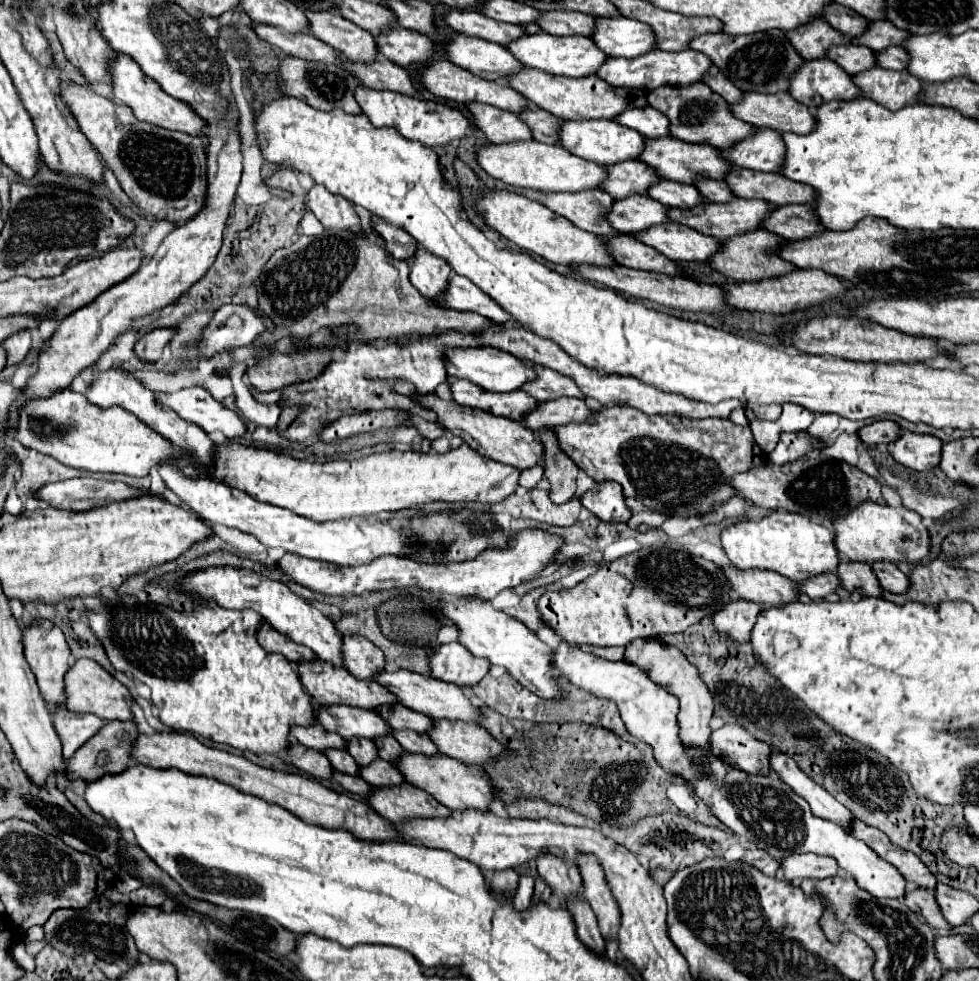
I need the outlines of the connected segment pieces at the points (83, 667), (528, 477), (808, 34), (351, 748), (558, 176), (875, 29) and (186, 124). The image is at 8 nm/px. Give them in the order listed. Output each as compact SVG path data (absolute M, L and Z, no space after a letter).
M92 659L76 661L76 665L66 673L64 683L68 695L68 709L72 709L74 713L92 713L104 721L134 721L132 715L134 699L130 691Z
M540 463L534 465L534 467L530 467L530 469L524 469L524 471L520 473L520 479L518 479L520 487L524 487L524 489L534 489L536 483L542 479L542 471L544 471L544 467L542 467Z
M812 19L810 23L788 31L786 37L794 45L798 55L802 55L802 59L822 59L826 47L850 43L850 37L834 31L824 19Z
M350 739L346 741L346 751L360 767L366 767L376 757L376 745L370 739Z
M534 139L528 141L510 141L500 145L484 145L476 151L478 165L494 179L504 181L514 187L530 187L536 191L582 191L596 189L602 179L606 179L606 169L602 165L590 163L570 155L558 145L544 145Z
M882 19L882 21L870 21L866 31L860 37L854 37L852 43L870 47L872 51L882 51L890 45L904 43L904 39L908 37L910 37L908 31L898 31L890 21Z
M116 53L116 57L110 61L108 69L112 75L114 99L118 103L130 107L136 119L164 127L164 129L174 129L174 131L182 131L182 133L190 133L190 135L202 135L202 127L204 127L202 119L198 119L198 115L194 115L194 111L190 107L186 107L186 103L178 103L178 99L170 99L170 95L166 95L162 91L162 87L158 87L158 83L154 83L148 75L142 73L138 63L130 55Z

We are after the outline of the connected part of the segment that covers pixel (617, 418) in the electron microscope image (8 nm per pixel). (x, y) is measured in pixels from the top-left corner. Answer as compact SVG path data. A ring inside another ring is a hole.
M600 407L590 423L570 423L554 427L558 445L566 455L582 467L596 483L614 481L622 485L626 497L644 503L652 511L678 517L696 517L708 513L716 501L734 497L728 479L752 467L754 437L750 427L734 425L728 419L688 419L680 415L646 415L634 407Z

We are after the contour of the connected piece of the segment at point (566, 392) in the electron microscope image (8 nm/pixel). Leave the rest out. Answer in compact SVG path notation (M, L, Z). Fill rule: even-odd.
M530 363L532 367L538 367L538 371L542 371L542 375L538 375L538 383L528 383L526 387L522 387L530 397L534 397L536 401L550 401L550 399L558 399L558 397L578 397L578 399L586 399L584 395L582 395L582 391L578 389L578 385L572 381L572 379L568 379L566 375L560 375L560 373L556 373L556 371L550 371L550 369L544 369L542 365L534 365L534 363Z

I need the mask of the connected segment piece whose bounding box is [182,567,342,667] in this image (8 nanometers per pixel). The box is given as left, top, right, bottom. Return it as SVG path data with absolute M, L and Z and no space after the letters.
M212 567L204 571L196 571L182 581L182 589L186 593L196 593L204 599L212 599L216 605L224 609L254 609L260 613L276 631L282 631L284 635L290 635L300 645L306 645L312 649L318 659L330 661L336 667L342 665L342 639L340 633L336 631L334 623L316 607L312 607L308 601L298 597L288 589L288 585L280 581L272 581L264 577L262 573L256 573L252 569L242 569L242 567Z

